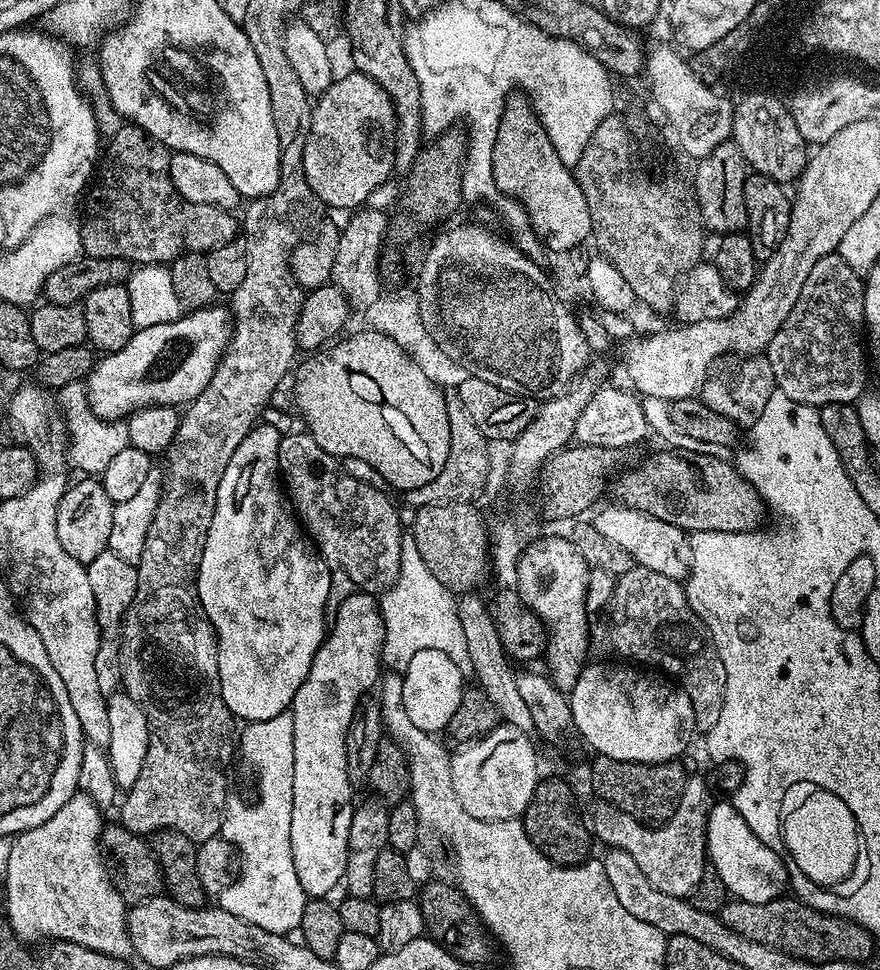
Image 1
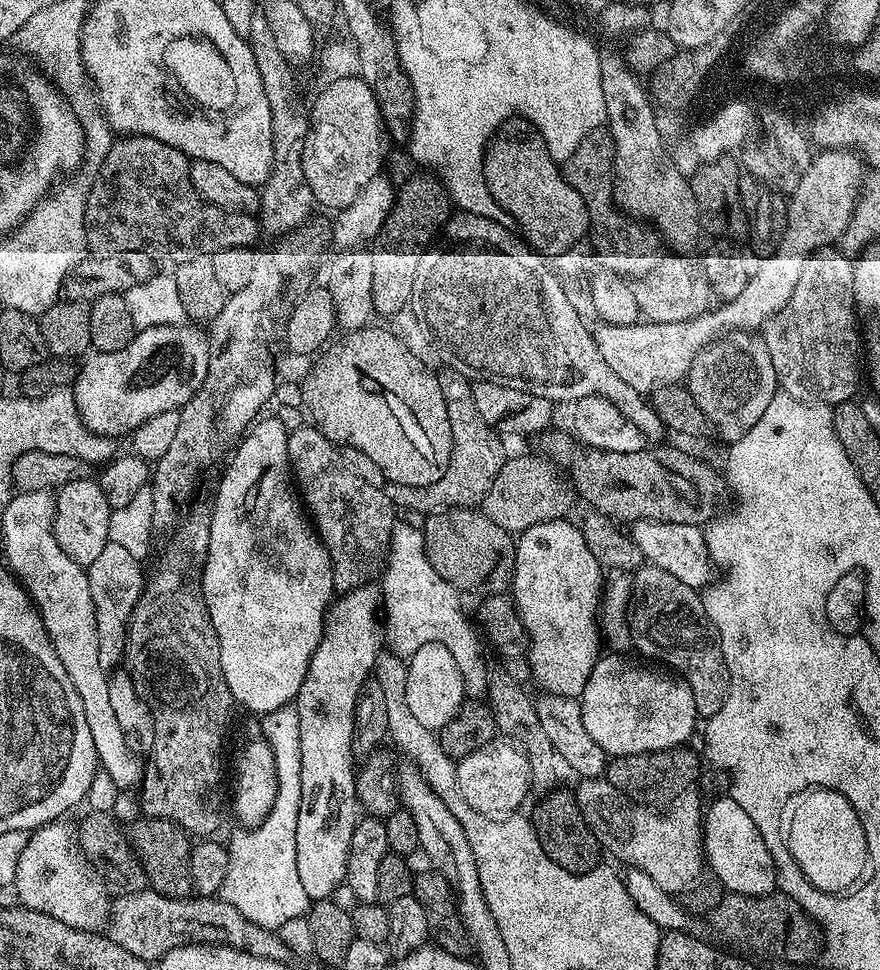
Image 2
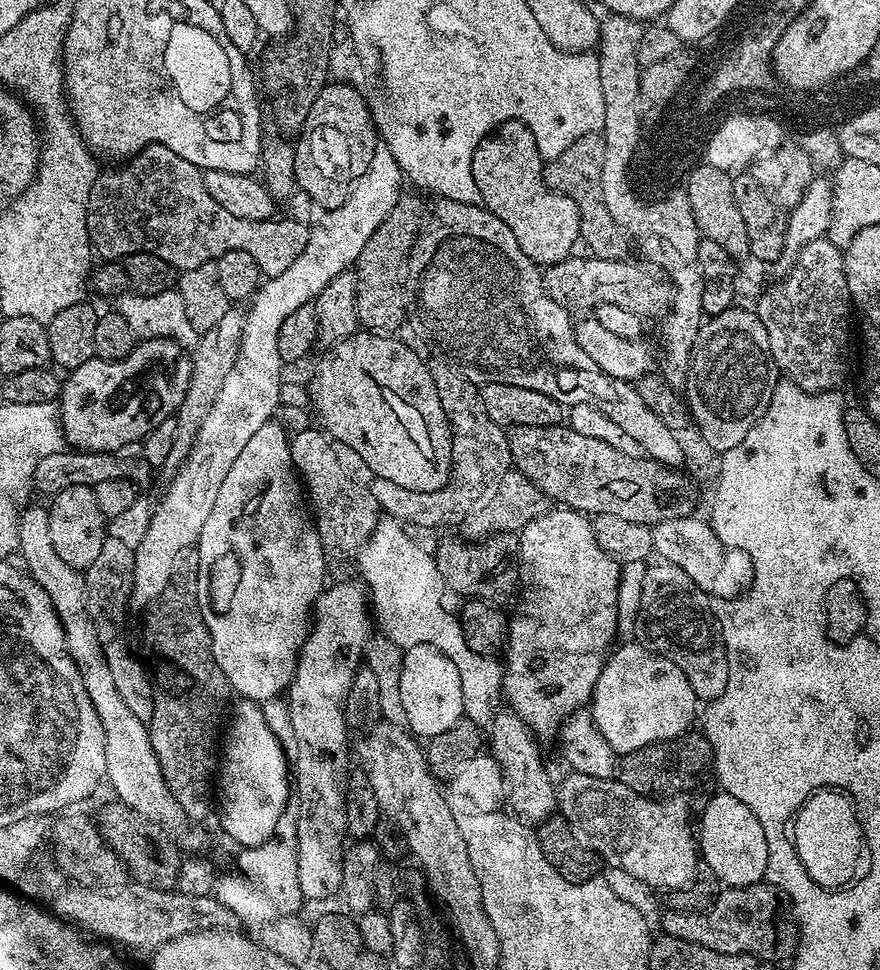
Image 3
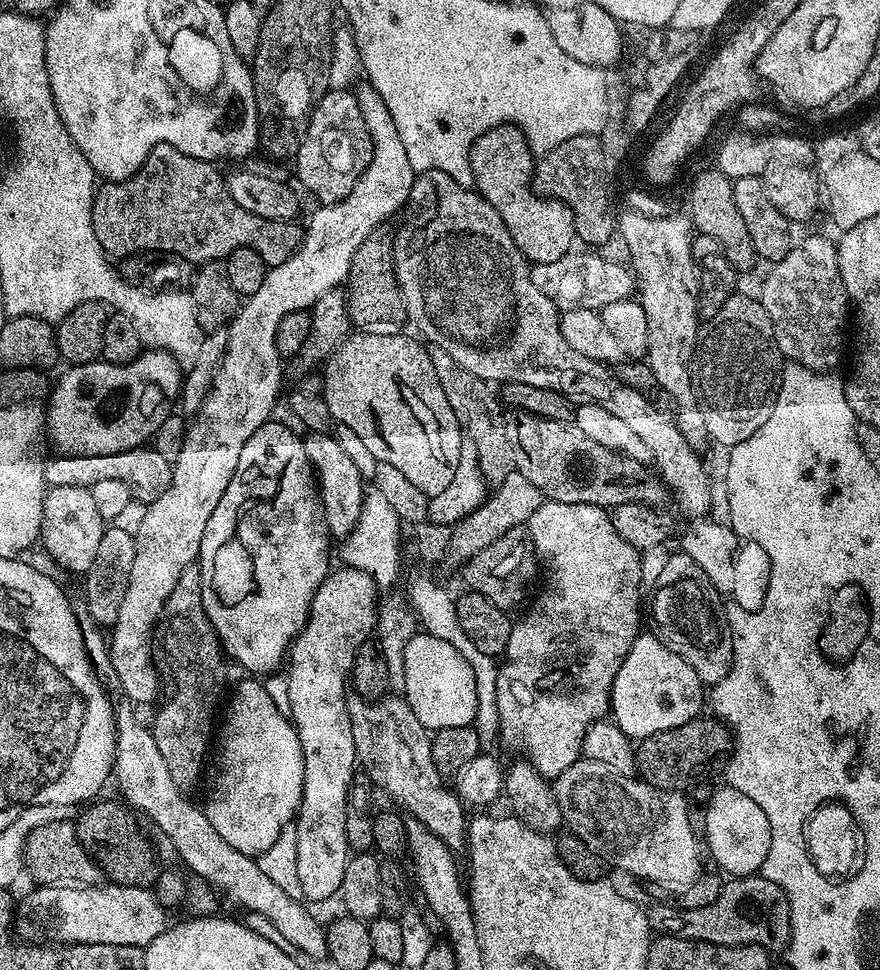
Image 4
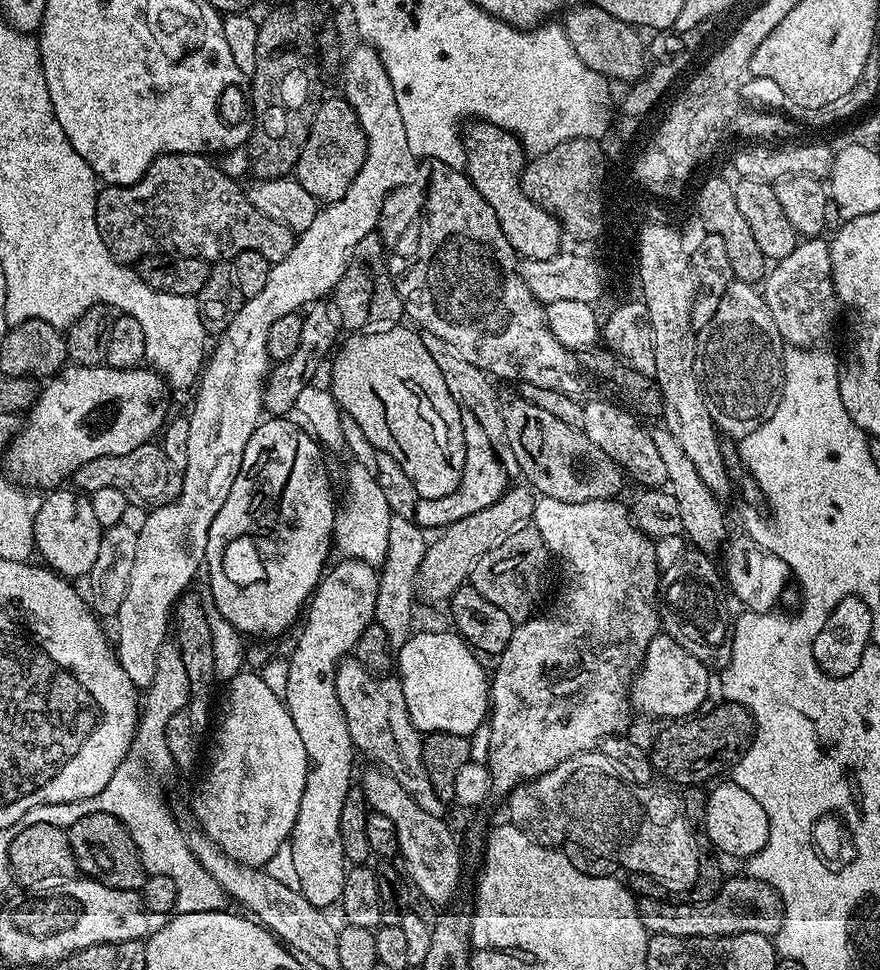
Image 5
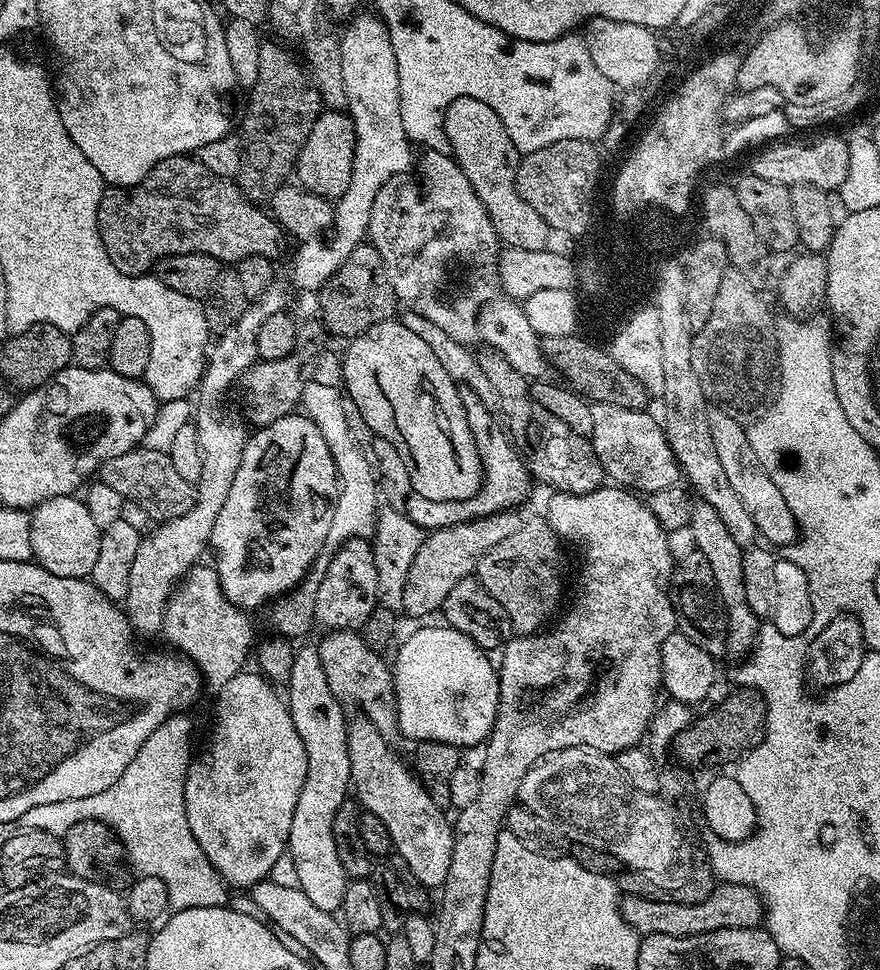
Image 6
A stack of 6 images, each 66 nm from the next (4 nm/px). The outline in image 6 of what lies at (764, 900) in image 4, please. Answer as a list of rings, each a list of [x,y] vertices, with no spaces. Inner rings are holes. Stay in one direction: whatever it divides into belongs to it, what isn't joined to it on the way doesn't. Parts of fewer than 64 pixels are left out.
[[[717,883],[716,889],[706,898],[706,902],[683,904],[671,898],[649,898],[647,896],[624,896],[620,902],[622,918],[641,937],[650,934],[670,934],[671,936],[697,936],[714,930],[742,930],[759,928],[765,923],[766,909],[761,896],[750,886]]]

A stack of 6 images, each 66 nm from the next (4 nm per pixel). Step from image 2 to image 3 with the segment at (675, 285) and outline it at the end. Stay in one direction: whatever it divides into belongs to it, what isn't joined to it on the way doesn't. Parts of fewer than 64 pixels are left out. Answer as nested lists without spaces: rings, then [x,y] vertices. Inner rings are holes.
[[[573,254],[569,256],[568,259],[558,262],[557,264],[547,265],[547,267],[543,269],[544,288],[557,302],[572,310],[575,310],[575,308],[595,310],[600,304],[617,304],[626,310],[630,310],[634,314],[638,314],[642,318],[648,318],[648,316],[656,316],[655,318],[663,317],[666,309],[672,303],[672,293],[674,289],[667,274],[665,274],[658,265],[649,264],[647,262],[635,264],[632,258],[603,260],[591,254],[583,255],[584,256]]]

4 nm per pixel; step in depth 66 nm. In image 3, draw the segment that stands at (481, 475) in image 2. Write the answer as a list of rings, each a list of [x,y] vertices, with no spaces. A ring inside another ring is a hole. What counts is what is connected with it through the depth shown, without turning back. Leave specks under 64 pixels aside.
[[[474,460],[458,462],[458,466],[452,466],[447,486],[440,487],[438,491],[411,490],[382,478],[373,481],[372,489],[385,515],[390,515],[401,523],[422,528],[434,528],[440,524],[461,525],[467,515],[471,515],[475,507],[483,503],[486,496],[480,482],[480,470]]]

